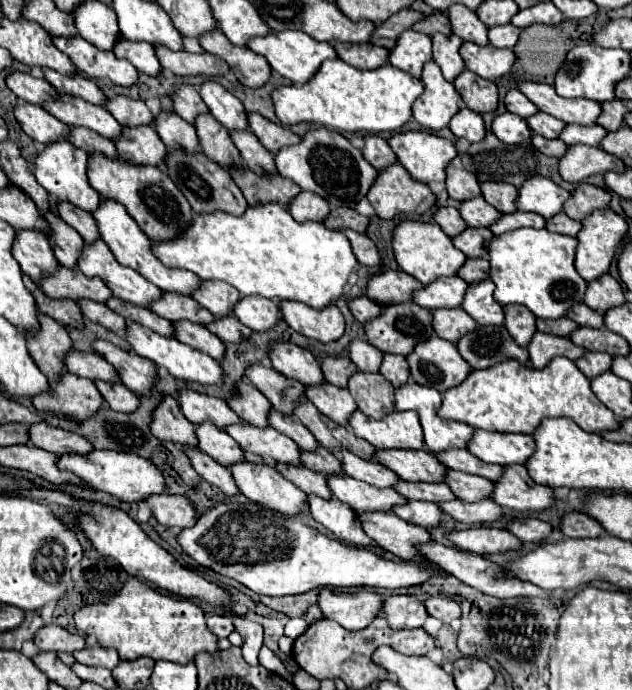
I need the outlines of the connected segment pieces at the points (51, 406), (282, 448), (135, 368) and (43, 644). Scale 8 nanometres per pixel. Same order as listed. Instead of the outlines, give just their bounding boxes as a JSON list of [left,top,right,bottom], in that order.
[[31,372,103,420],[225,424,301,464],[93,340,155,394],[33,624,85,652]]

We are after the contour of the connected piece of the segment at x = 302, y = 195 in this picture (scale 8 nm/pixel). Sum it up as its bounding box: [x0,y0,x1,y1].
[287,190,329,222]

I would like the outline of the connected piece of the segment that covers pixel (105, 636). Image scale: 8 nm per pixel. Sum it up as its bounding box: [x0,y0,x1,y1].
[75,578,217,664]

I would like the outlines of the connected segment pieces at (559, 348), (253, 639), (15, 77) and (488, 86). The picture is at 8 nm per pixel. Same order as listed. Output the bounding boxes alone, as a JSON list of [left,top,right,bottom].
[[527,332,585,368],[231,616,263,664],[5,72,57,104],[453,70,499,112]]

